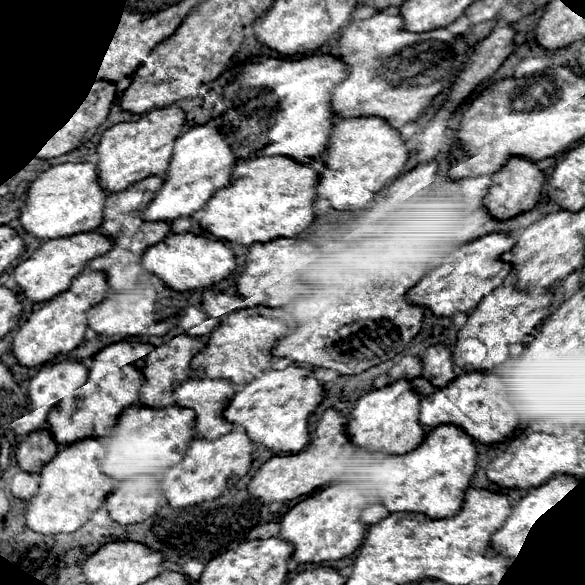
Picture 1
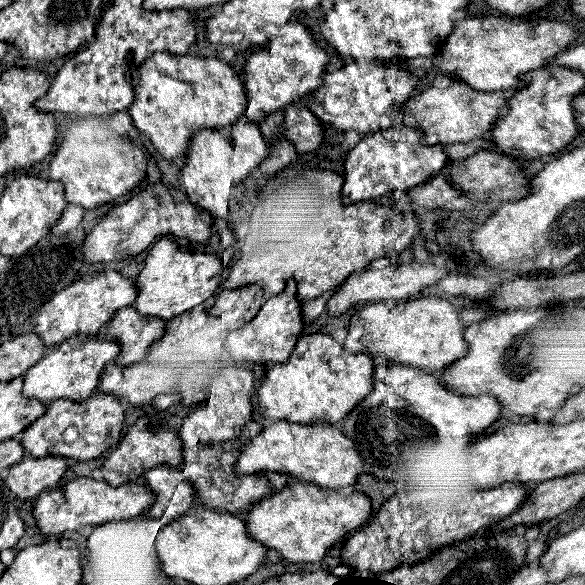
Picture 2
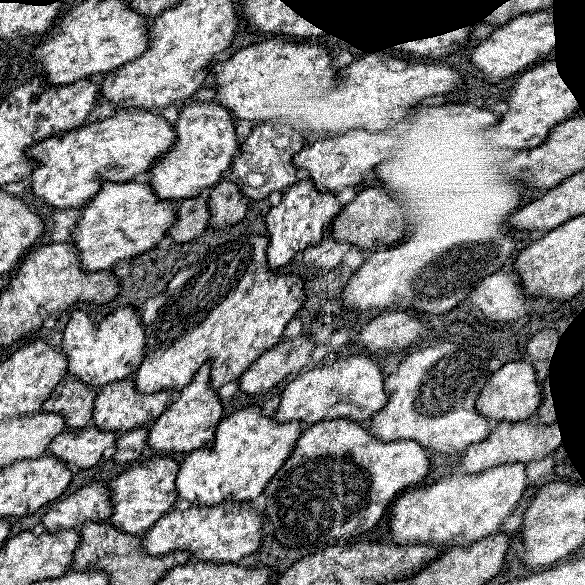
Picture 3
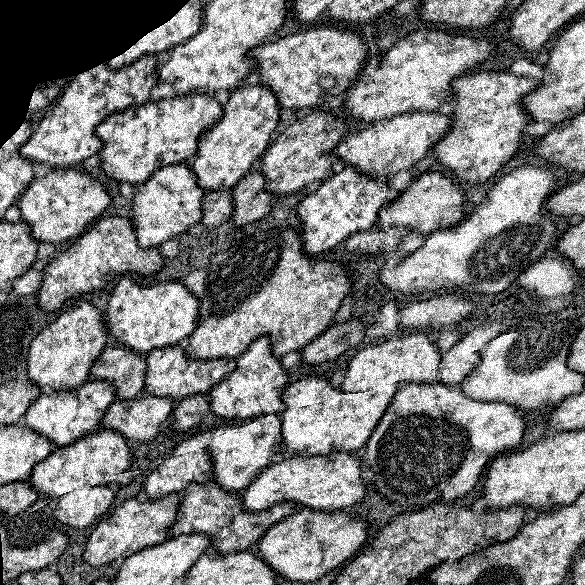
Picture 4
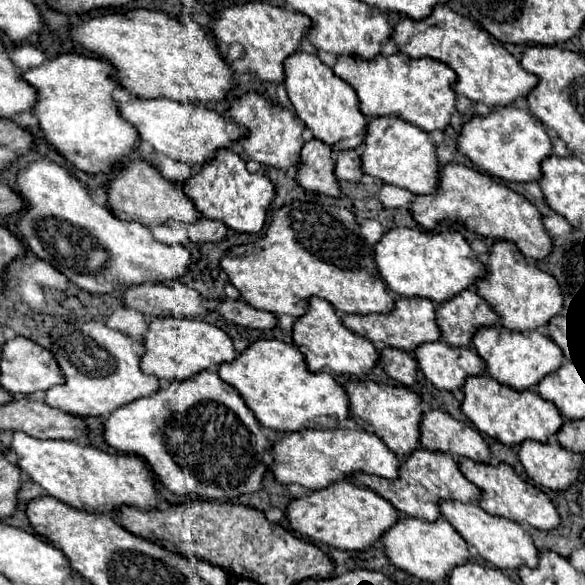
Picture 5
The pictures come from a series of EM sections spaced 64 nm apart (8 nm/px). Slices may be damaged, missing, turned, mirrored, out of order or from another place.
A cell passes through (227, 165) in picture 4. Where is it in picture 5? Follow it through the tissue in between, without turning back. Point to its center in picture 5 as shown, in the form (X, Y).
(332, 108)

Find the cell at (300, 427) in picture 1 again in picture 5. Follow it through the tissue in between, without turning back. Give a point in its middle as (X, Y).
(416, 263)

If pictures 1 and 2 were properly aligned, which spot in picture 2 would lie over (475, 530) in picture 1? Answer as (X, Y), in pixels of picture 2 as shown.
(160, 24)

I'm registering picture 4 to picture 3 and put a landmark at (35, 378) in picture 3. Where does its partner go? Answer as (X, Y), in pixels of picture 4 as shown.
(84, 336)

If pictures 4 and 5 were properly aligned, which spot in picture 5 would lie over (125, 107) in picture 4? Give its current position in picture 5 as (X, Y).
(416, 53)

